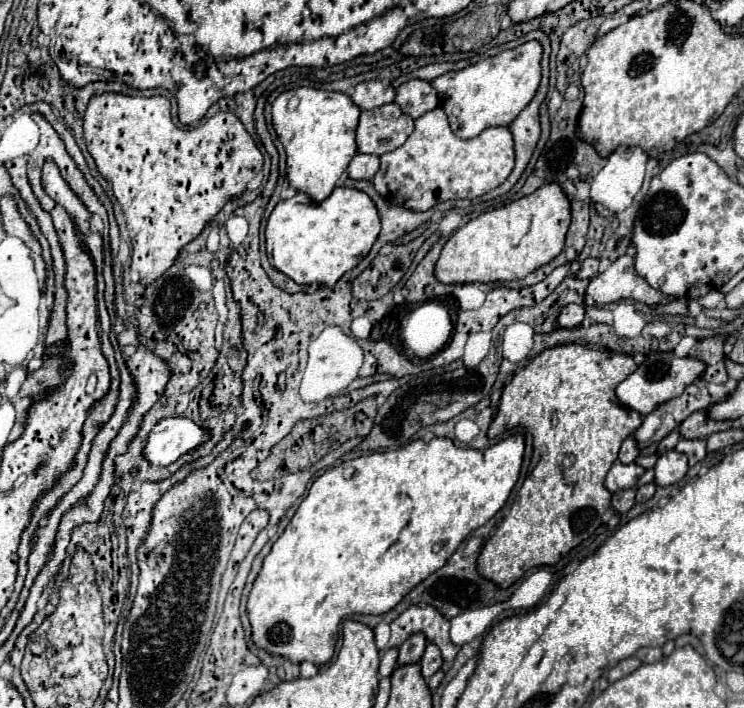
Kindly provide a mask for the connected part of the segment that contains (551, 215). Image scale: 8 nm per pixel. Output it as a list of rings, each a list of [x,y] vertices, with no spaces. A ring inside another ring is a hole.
[[[546,184],[534,194],[484,212],[456,230],[436,262],[436,278],[444,284],[520,280],[562,252],[570,220],[568,196],[558,184]]]

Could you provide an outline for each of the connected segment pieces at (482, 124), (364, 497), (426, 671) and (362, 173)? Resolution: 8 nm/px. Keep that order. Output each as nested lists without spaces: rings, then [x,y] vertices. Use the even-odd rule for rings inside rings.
[[[532,40],[464,70],[438,76],[432,86],[440,94],[440,108],[448,114],[454,134],[458,138],[474,138],[490,126],[510,126],[510,122],[530,104],[540,86],[540,60],[542,46]]]
[[[512,434],[506,440],[498,442],[496,446],[490,446],[486,450],[460,448],[460,446],[454,446],[454,442],[450,438],[432,438],[428,444],[424,440],[414,440],[414,442],[406,444],[404,448],[388,450],[388,452],[376,452],[370,456],[360,456],[356,460],[344,461],[330,468],[330,470],[326,470],[322,476],[318,476],[314,480],[308,496],[302,500],[298,512],[294,514],[294,518],[286,526],[284,534],[274,542],[272,552],[264,558],[262,572],[258,574],[258,578],[254,582],[254,588],[252,588],[250,598],[248,598],[248,616],[250,616],[250,624],[252,624],[254,644],[268,650],[270,654],[280,654],[280,656],[288,658],[290,662],[308,660],[308,662],[314,662],[316,666],[326,664],[334,654],[334,646],[338,640],[338,626],[346,616],[350,616],[350,614],[386,614],[388,610],[392,610],[416,584],[420,584],[432,572],[442,568],[446,564],[446,560],[456,552],[460,542],[470,532],[484,526],[506,504],[506,500],[508,500],[508,496],[510,496],[514,484],[518,482],[518,476],[520,476],[520,468],[522,468],[522,460],[524,460],[524,448],[526,448],[526,444],[524,444],[522,434]],[[346,466],[352,466],[356,470],[350,480],[346,480],[343,475]]]
[[[428,644],[426,646],[426,652],[424,652],[424,656],[422,656],[422,660],[420,660],[420,666],[422,666],[422,676],[428,680],[434,672],[438,672],[440,670],[440,666],[442,666],[442,656],[440,656],[440,648],[436,648],[436,644]]]
[[[356,154],[348,166],[348,176],[354,180],[372,180],[380,168],[380,158],[372,154]]]

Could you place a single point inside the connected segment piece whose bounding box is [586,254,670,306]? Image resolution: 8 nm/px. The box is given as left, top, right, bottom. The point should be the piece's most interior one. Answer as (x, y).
(619, 280)

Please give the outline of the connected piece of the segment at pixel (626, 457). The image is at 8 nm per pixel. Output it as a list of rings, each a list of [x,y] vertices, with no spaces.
[[[628,436],[624,442],[622,442],[622,448],[620,448],[620,454],[618,454],[618,460],[624,462],[624,464],[630,464],[638,458],[640,450],[638,450],[638,442],[634,440],[634,436]]]

